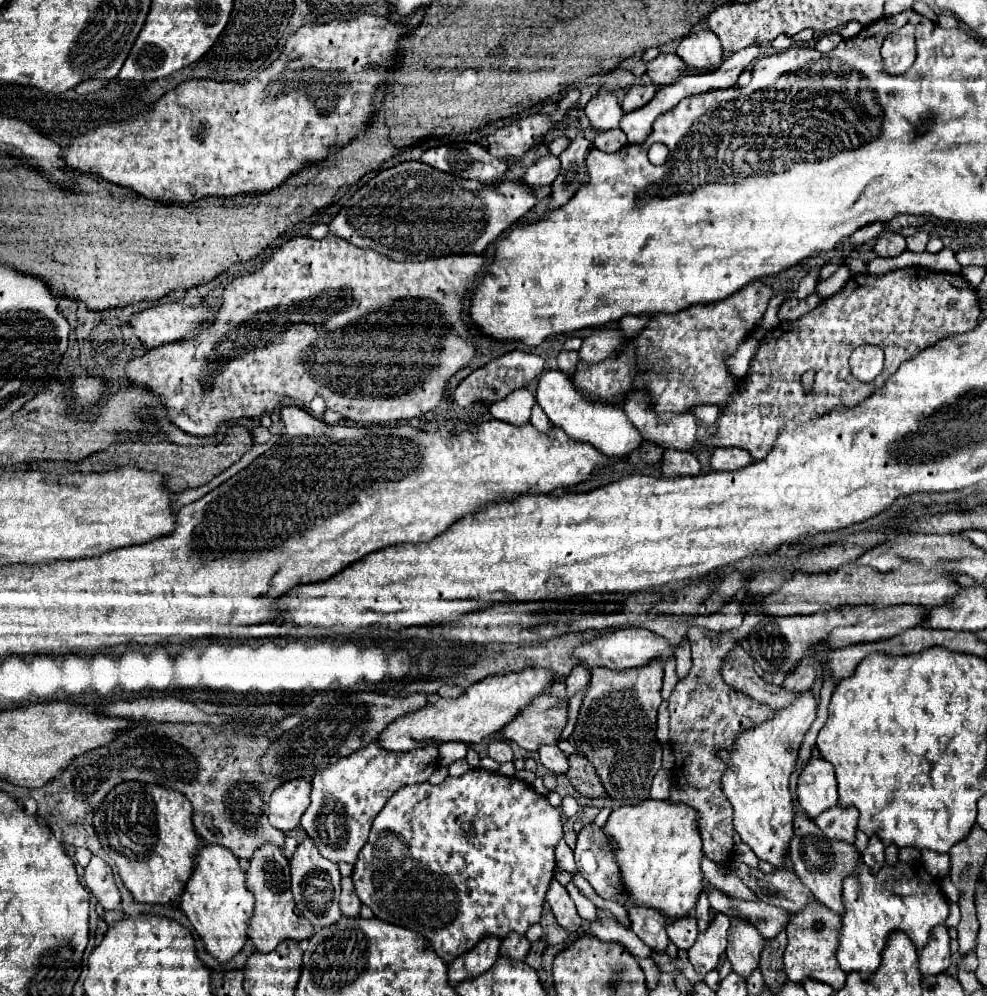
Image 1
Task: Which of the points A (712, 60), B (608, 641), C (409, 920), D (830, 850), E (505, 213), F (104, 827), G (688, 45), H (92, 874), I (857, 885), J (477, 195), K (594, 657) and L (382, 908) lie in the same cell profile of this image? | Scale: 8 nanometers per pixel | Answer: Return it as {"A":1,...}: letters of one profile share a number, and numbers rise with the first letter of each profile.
{"A":1,"B":2,"C":3,"D":4,"E":5,"F":6,"G":1,"H":7,"I":8,"J":5,"K":2,"L":3}

